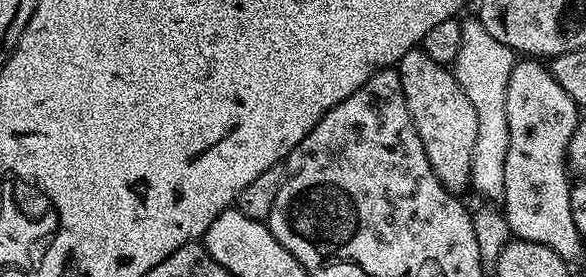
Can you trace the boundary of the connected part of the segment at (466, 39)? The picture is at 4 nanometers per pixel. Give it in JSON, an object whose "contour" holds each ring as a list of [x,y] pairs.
{"contour":[[[477,18],[462,20],[462,37],[460,38],[460,54],[455,58],[452,71],[458,80],[458,84],[464,90],[468,102],[478,115],[478,133],[476,134],[476,146],[472,154],[472,166],[470,167],[470,184],[482,196],[487,196],[487,201],[501,201],[504,194],[504,182],[508,179],[506,172],[506,159],[511,159],[512,154],[508,150],[508,142],[512,137],[508,134],[508,106],[506,105],[506,95],[508,94],[508,78],[512,74],[516,63],[516,53],[514,49],[504,46],[504,42],[496,42],[492,34],[484,28]]]}

